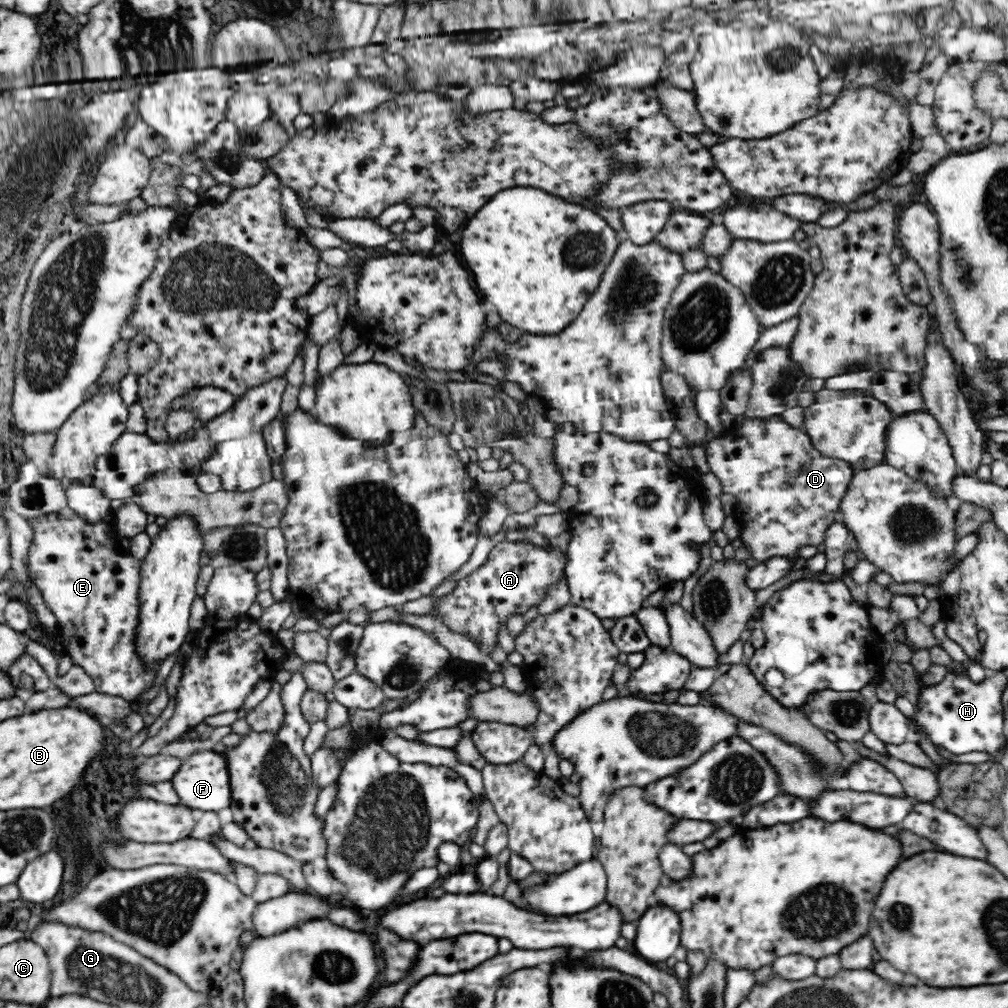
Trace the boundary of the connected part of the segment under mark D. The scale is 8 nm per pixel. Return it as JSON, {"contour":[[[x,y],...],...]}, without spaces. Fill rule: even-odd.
{"contour":[[[782,415],[767,419],[746,418],[726,430],[720,438],[713,438],[704,448],[711,472],[719,478],[723,492],[736,496],[738,537],[741,546],[747,548],[750,557],[757,563],[779,556],[799,565],[798,554],[802,548],[817,547],[824,542],[825,533],[836,522],[840,499],[848,488],[854,470],[847,462],[824,456],[814,448],[804,428],[792,427]]]}

